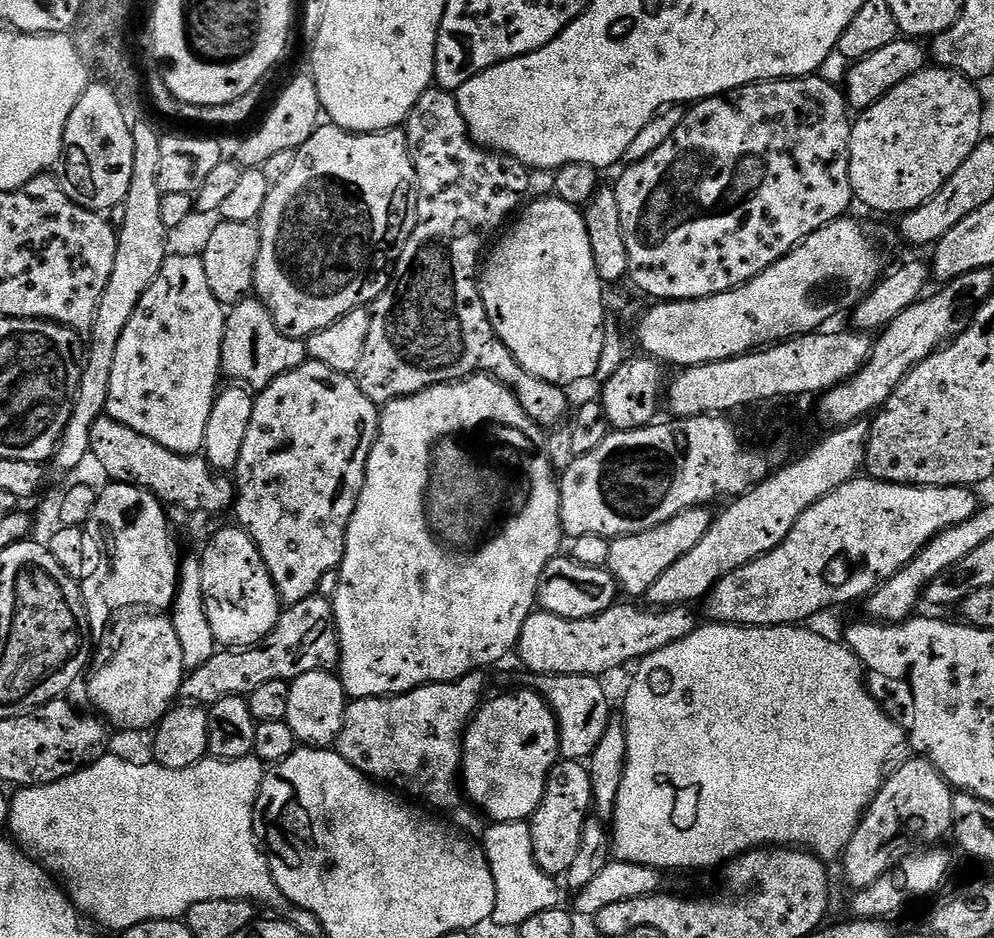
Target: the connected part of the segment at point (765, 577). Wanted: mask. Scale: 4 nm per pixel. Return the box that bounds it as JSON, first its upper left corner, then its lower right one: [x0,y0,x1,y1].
[702,478,978,628]

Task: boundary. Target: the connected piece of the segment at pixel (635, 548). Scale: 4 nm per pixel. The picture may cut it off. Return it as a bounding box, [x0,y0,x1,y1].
[607,506,714,597]

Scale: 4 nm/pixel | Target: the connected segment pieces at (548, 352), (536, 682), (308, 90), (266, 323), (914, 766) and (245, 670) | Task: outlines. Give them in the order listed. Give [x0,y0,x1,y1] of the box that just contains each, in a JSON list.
[[478,198,606,386],[531,674,614,761],[238,75,322,168],[220,298,309,390],[842,758,954,890],[180,594,340,706]]

